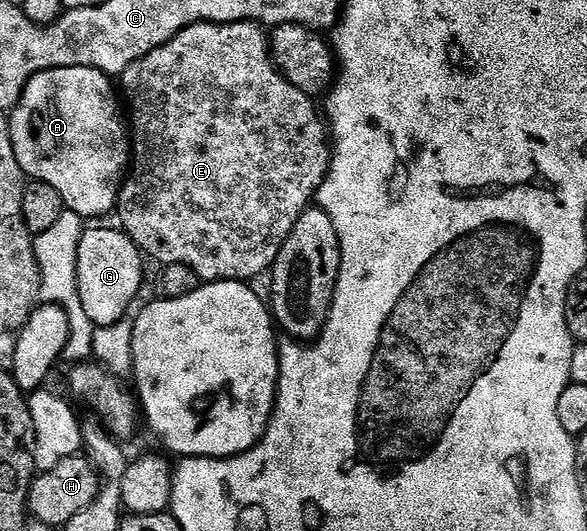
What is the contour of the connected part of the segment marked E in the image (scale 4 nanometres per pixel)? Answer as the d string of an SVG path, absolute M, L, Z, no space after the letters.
M239 20L233 24L191 24L188 28L184 28L174 38L170 38L168 42L162 46L158 46L150 54L143 56L138 62L134 62L127 70L122 73L122 81L124 80L124 88L122 84L122 96L126 101L126 108L132 111L132 120L130 116L130 171L127 173L126 179L120 185L120 196L116 199L115 211L120 212L119 227L126 235L132 239L140 248L141 253L145 257L157 260L157 265L165 264L181 264L182 266L190 266L190 270L194 270L194 274L198 274L201 281L211 282L213 280L243 280L245 282L255 281L255 276L260 276L271 269L273 262L278 258L278 254L282 250L282 246L286 242L286 238L290 234L290 230L294 226L294 222L298 222L298 218L303 214L304 209L313 203L316 191L319 190L324 175L328 172L330 163L330 136L326 131L325 121L316 113L313 97L307 96L305 92L300 92L294 86L290 86L290 82L286 82L286 78L280 73L280 69L272 63L272 54L270 51L270 36L261 25L251 20Z

